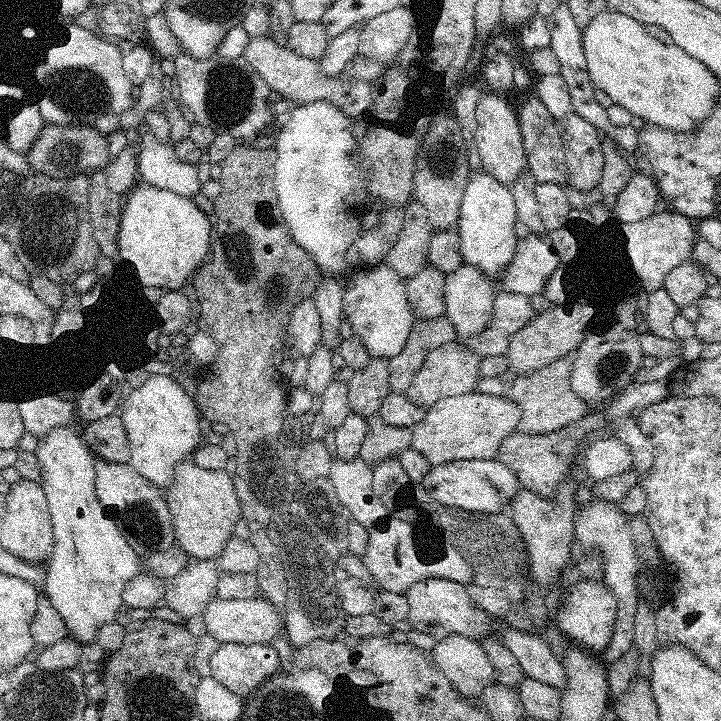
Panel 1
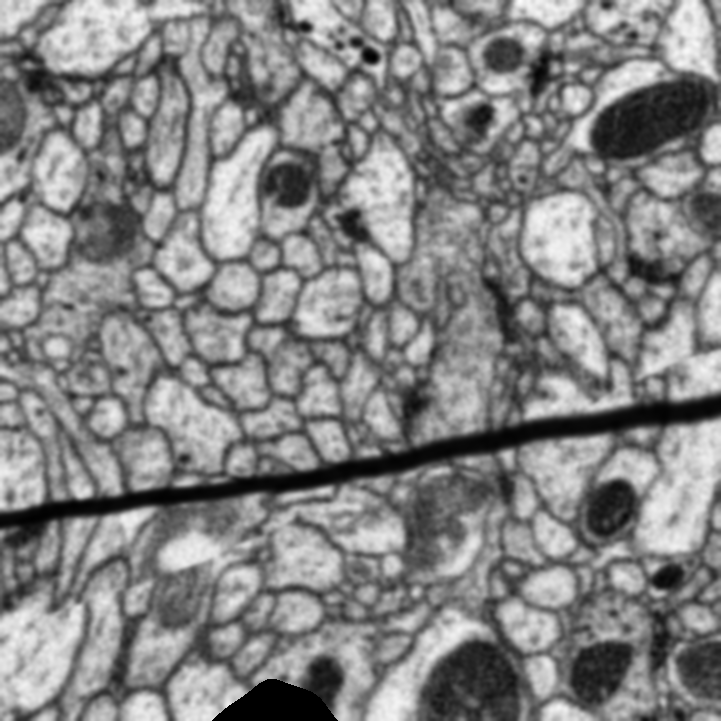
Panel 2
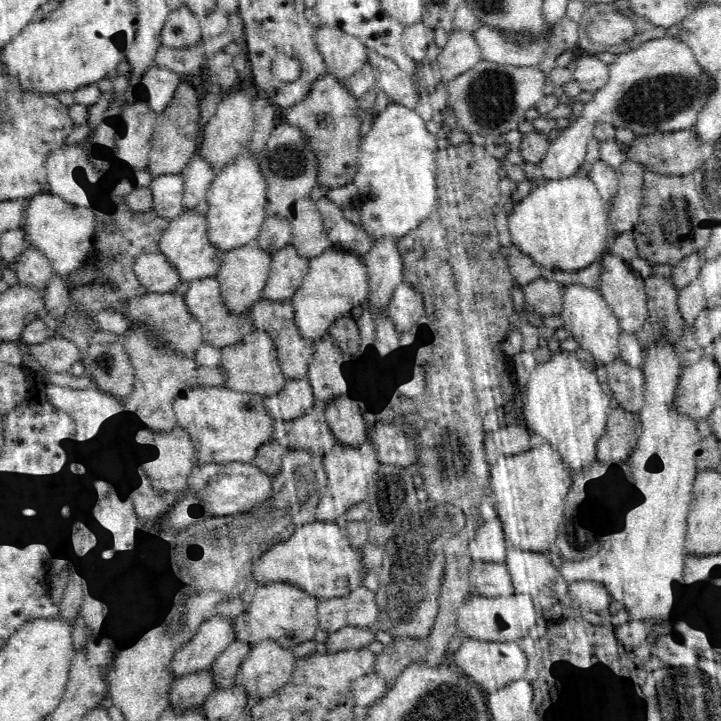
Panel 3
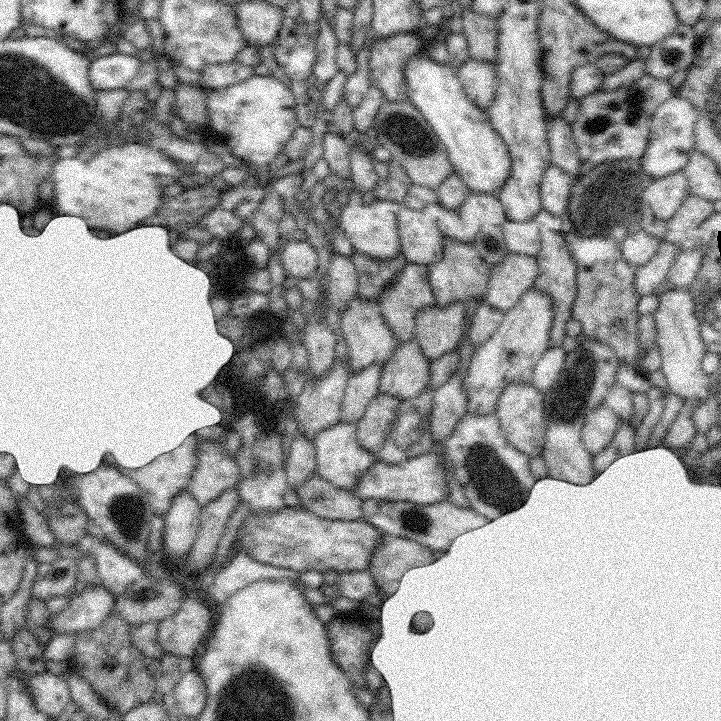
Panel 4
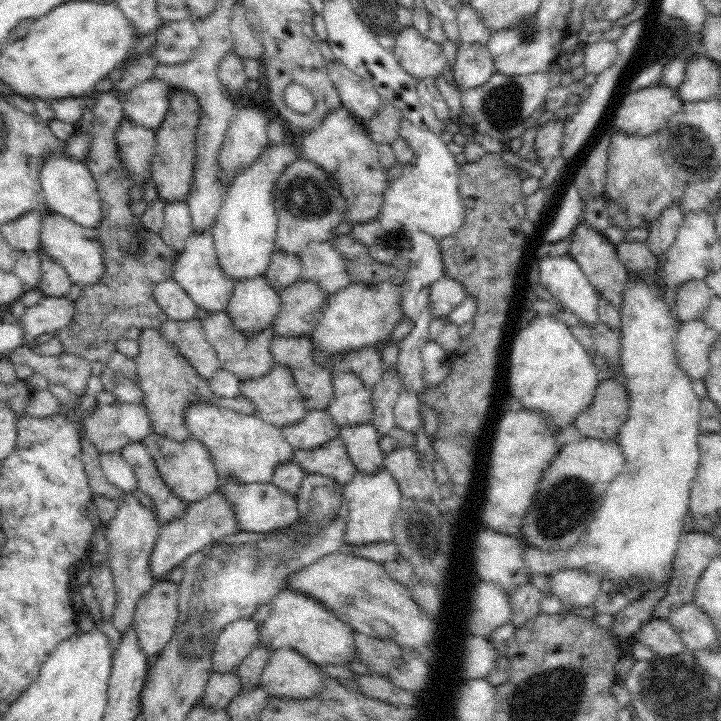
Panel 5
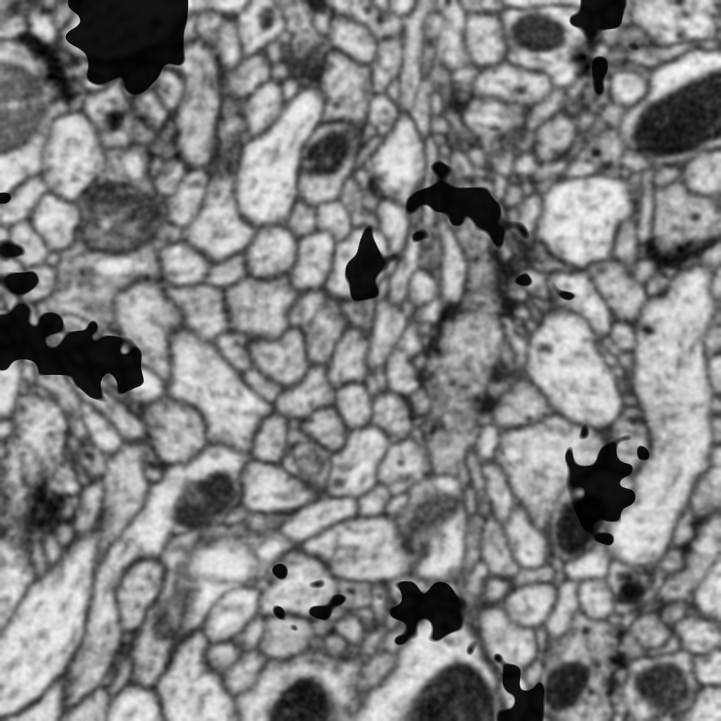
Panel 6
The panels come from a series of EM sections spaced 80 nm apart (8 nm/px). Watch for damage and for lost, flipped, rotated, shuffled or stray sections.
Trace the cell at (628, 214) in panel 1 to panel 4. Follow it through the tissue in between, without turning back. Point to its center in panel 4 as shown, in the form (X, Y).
(669, 140)

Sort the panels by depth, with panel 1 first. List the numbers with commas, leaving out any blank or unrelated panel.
1, 3, 5, 2, 6, 4

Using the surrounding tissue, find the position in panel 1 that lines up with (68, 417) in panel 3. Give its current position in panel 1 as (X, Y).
(654, 410)

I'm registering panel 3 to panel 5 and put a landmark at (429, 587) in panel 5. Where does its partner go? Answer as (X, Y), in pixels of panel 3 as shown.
(384, 533)

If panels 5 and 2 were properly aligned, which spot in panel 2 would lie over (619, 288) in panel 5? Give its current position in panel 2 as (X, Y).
(636, 357)

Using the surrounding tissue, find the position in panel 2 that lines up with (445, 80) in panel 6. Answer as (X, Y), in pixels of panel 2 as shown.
(426, 108)

